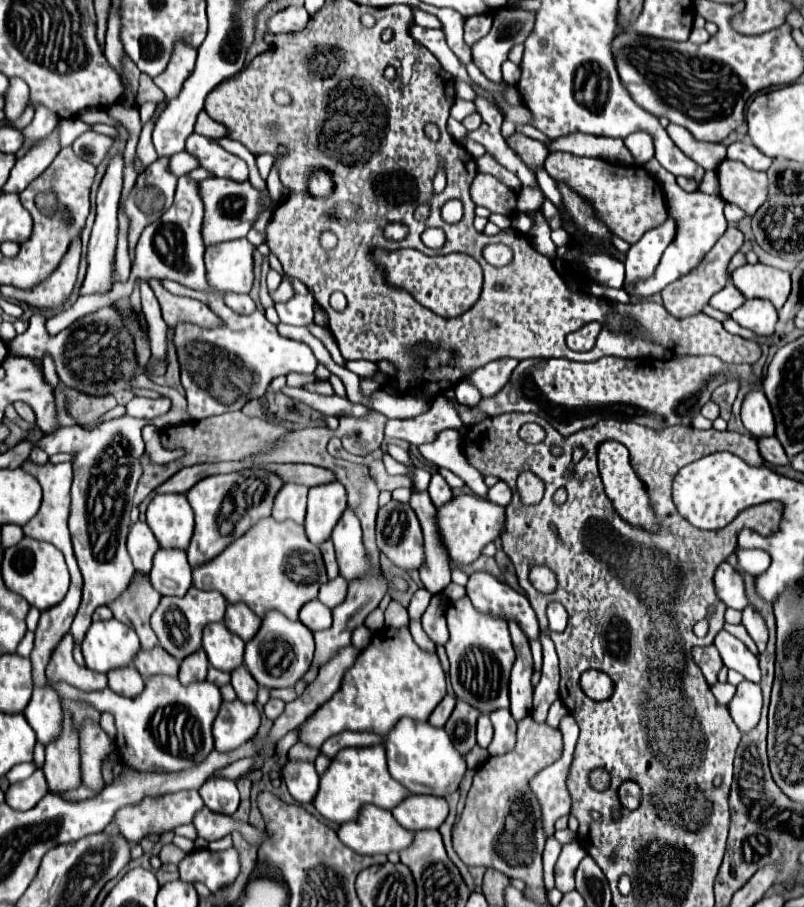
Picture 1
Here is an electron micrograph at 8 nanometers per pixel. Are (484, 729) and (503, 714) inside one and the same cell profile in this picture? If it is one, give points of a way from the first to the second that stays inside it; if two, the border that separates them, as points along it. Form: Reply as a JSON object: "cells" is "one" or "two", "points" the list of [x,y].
{"cells":"two","points":[[487,749],[489,747],[489,744],[491,744],[492,742],[492,737],[494,734],[494,729],[488,714]]}

